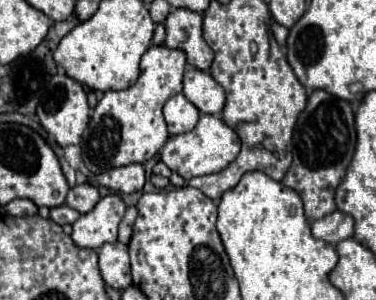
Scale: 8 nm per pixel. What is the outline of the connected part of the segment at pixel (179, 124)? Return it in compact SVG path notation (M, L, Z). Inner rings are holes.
M176 94L164 104L164 118L168 124L168 134L174 136L190 132L196 126L200 112L190 100L186 100L184 94Z

